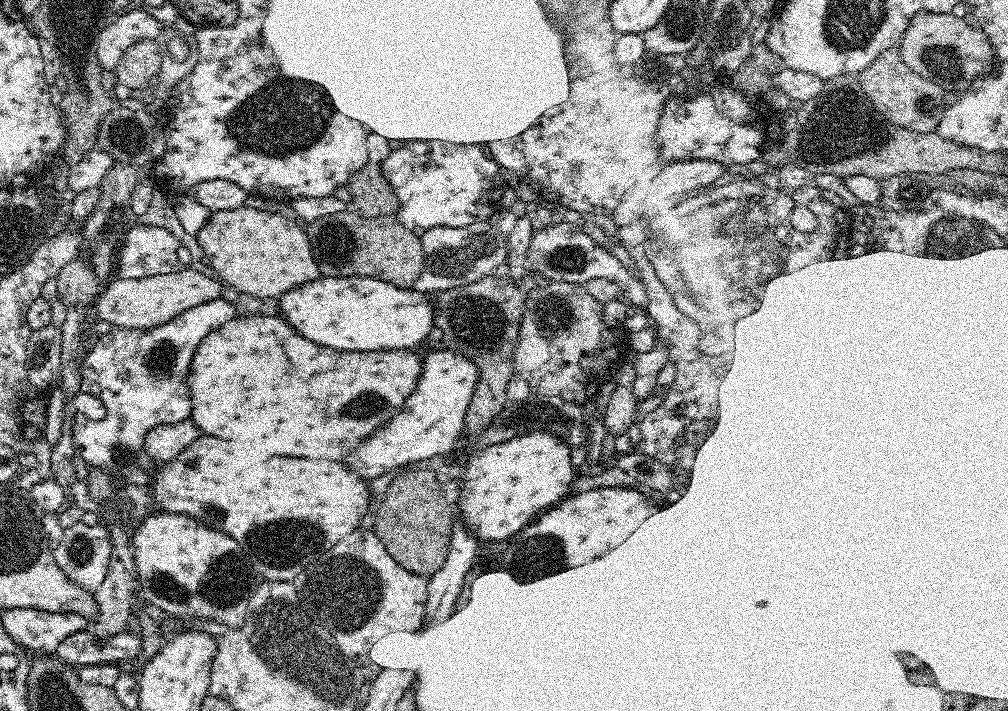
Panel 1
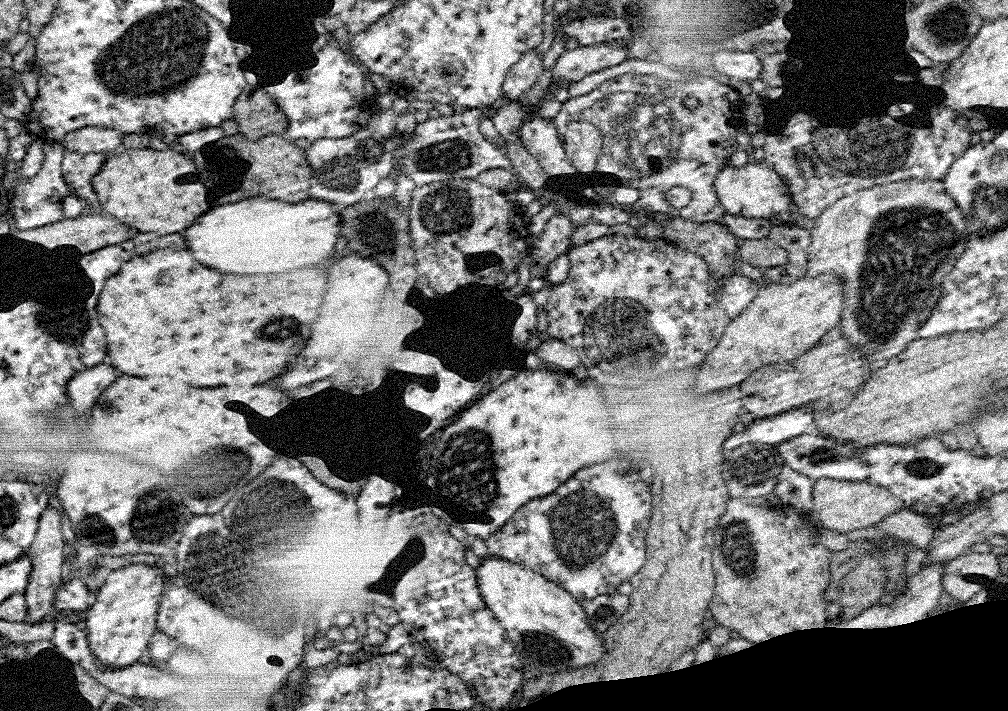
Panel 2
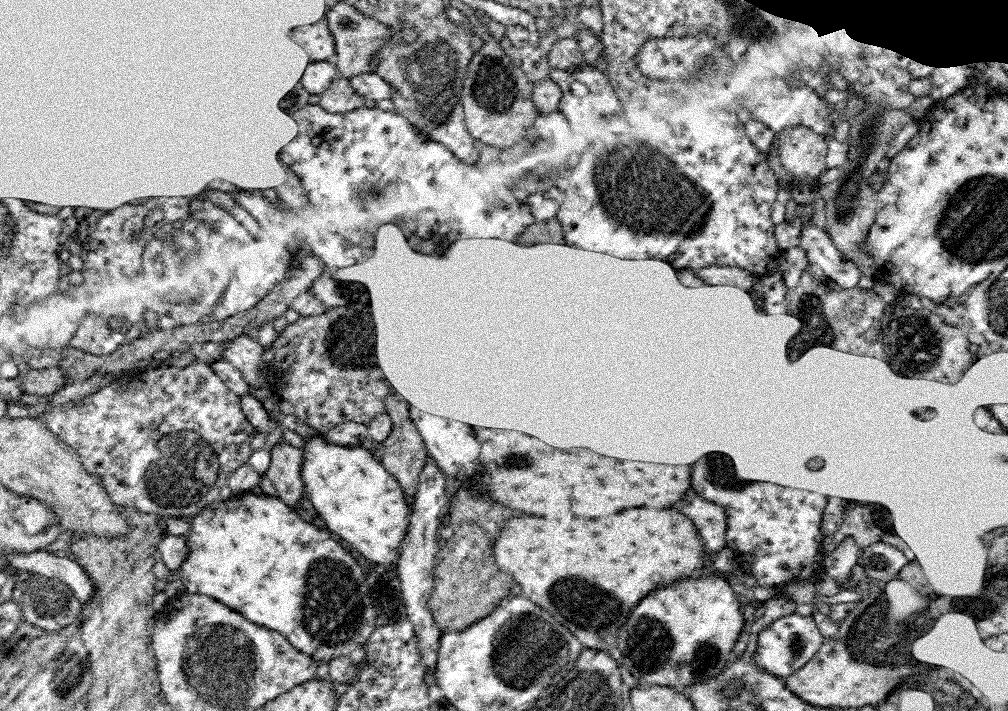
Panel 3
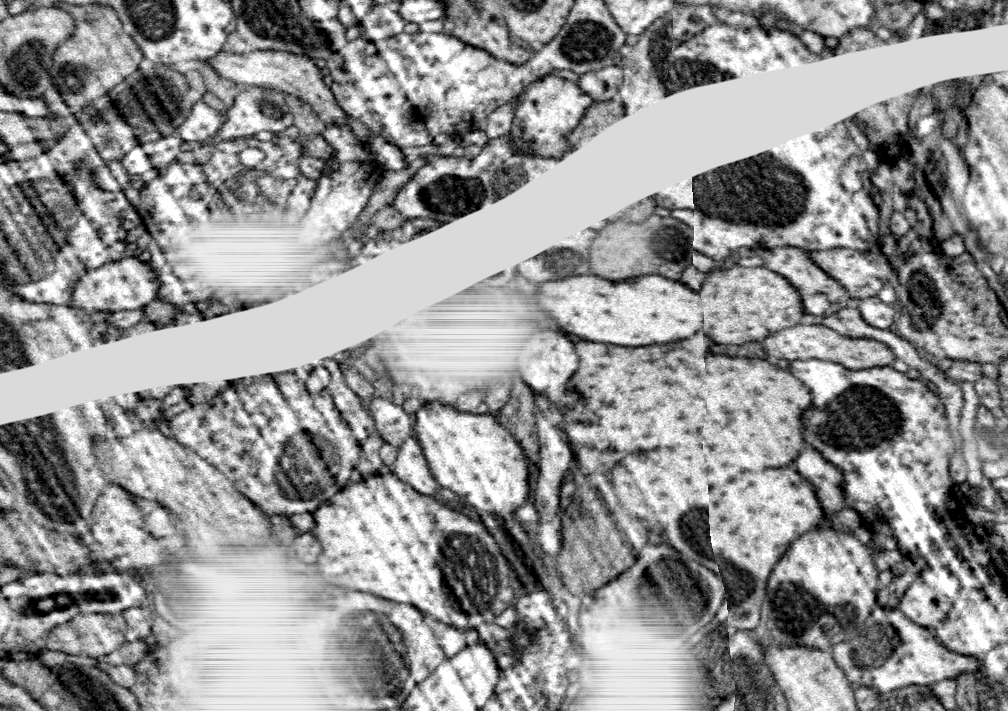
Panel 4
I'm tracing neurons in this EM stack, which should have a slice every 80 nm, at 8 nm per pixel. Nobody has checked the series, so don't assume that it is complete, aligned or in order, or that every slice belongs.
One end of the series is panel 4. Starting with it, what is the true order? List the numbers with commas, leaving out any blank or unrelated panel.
4, 3, 2, 1

